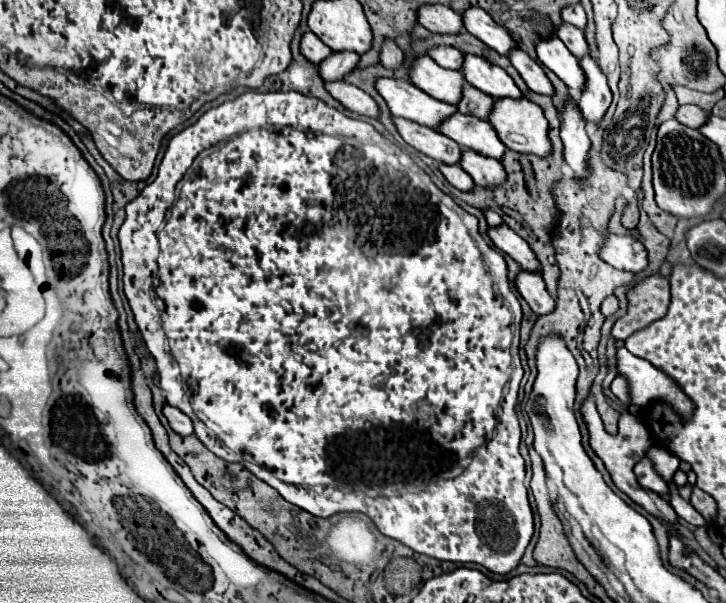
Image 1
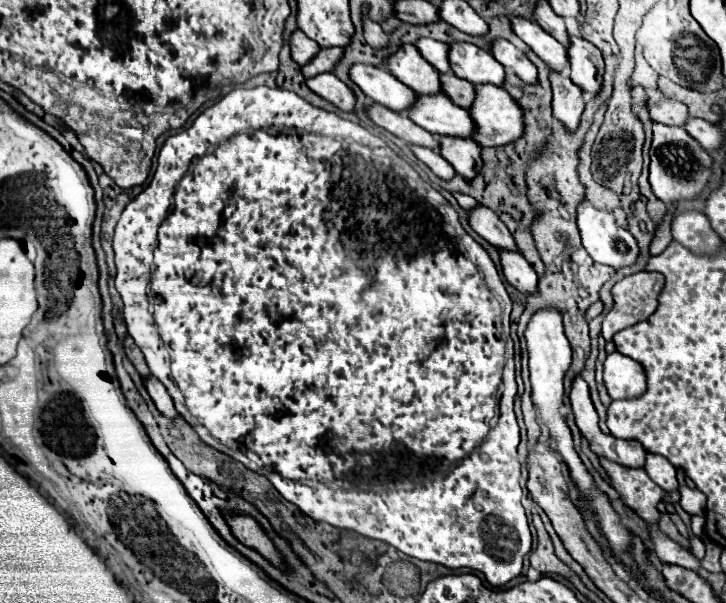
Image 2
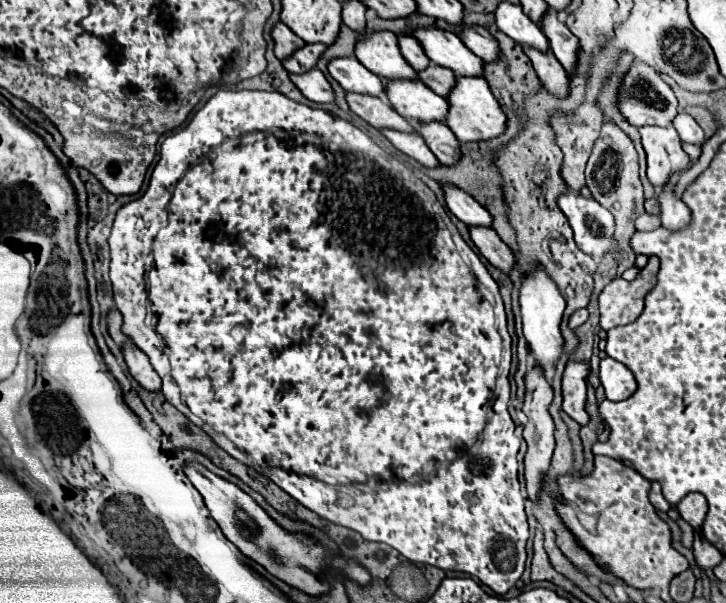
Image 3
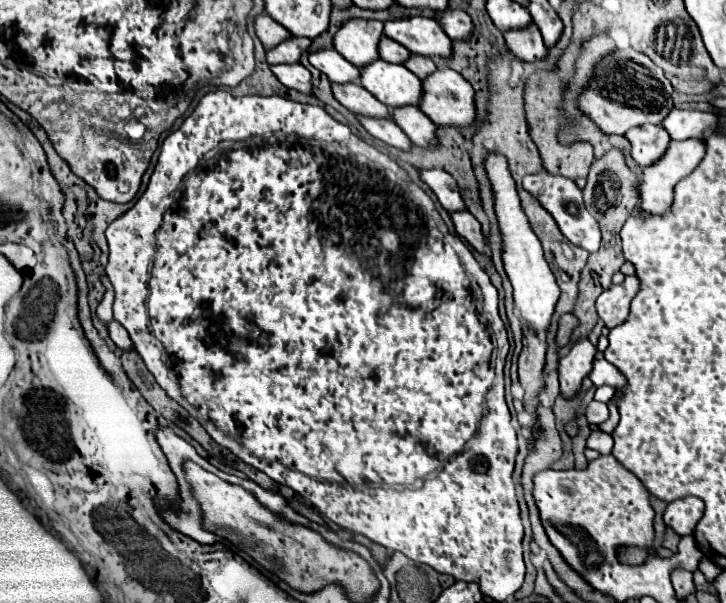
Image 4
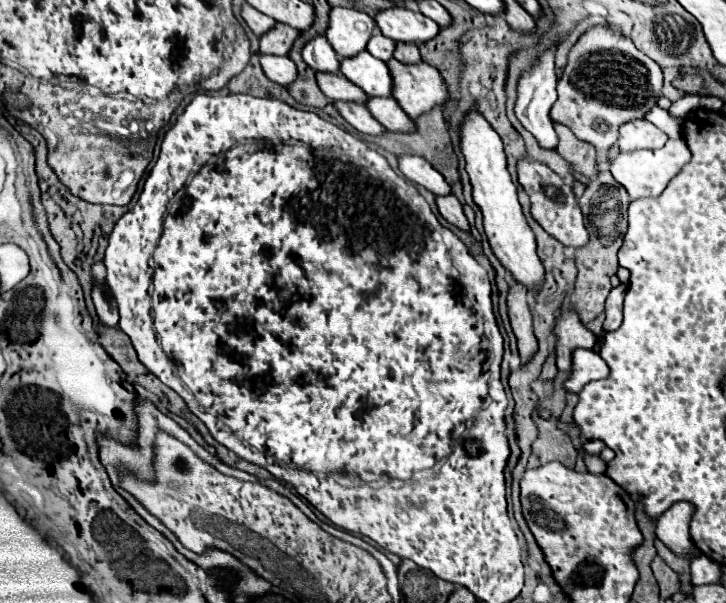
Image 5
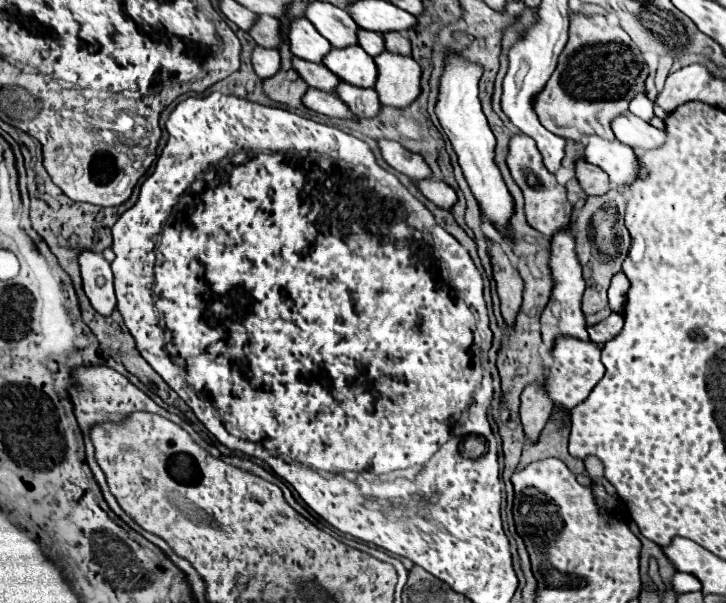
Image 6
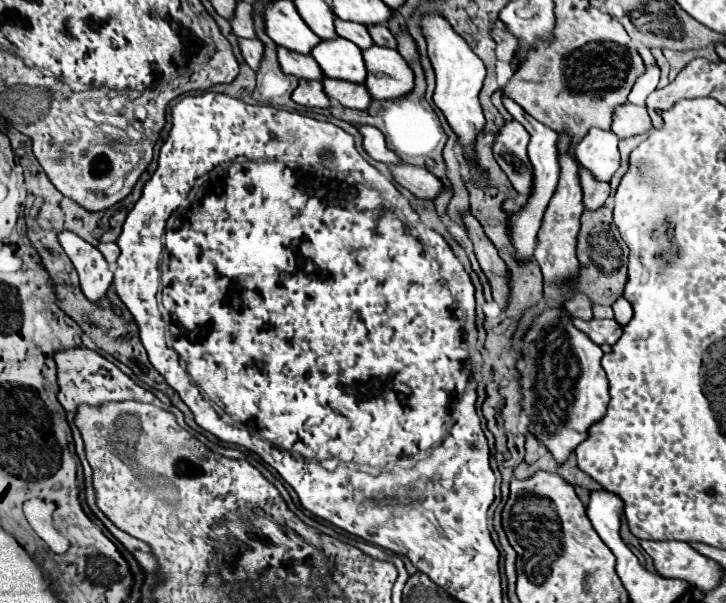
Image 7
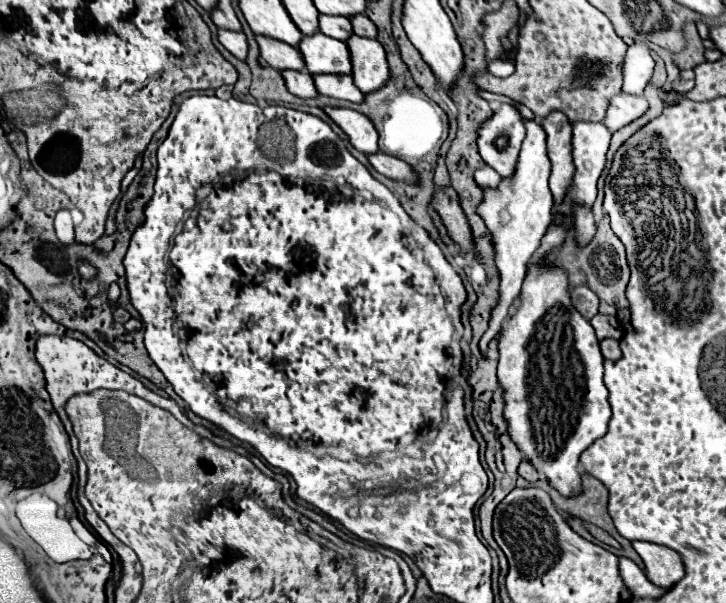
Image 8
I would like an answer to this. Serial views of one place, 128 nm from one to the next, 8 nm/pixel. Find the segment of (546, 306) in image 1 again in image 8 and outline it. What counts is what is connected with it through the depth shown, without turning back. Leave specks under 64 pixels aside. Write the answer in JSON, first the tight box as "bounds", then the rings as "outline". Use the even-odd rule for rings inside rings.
{"bounds":[368,152,418,184],"outline":[[[376,152],[376,154],[368,154],[368,160],[370,160],[370,164],[374,166],[376,172],[380,172],[380,174],[384,174],[388,178],[404,180],[408,184],[416,184],[418,182],[416,172],[406,162],[402,162],[400,158],[388,156],[384,152]]]}

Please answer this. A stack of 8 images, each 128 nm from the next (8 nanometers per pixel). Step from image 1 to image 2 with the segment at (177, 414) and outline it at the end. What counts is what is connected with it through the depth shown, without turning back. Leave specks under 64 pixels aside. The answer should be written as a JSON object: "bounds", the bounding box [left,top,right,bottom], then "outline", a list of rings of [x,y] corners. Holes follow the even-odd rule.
{"bounds":[142,376,178,418],"outline":[[[146,376],[146,378],[142,378],[144,380],[144,386],[146,386],[146,390],[148,390],[148,394],[150,394],[150,398],[154,400],[154,404],[156,404],[156,408],[164,414],[164,416],[168,416],[168,418],[174,418],[178,412],[176,412],[176,408],[174,408],[174,404],[172,404],[172,398],[168,396],[168,392],[166,392],[166,388],[164,388],[164,384],[156,378],[156,376]]]}

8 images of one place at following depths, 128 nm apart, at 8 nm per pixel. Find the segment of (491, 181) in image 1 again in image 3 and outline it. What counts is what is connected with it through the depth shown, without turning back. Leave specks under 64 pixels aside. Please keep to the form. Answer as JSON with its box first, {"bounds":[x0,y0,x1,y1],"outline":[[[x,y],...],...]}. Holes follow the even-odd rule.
{"bounds":[416,122,458,164],"outline":[[[432,122],[432,124],[418,124],[416,132],[424,138],[430,152],[438,158],[440,164],[456,164],[458,162],[458,140],[452,134],[452,130],[446,128],[444,122]]]}

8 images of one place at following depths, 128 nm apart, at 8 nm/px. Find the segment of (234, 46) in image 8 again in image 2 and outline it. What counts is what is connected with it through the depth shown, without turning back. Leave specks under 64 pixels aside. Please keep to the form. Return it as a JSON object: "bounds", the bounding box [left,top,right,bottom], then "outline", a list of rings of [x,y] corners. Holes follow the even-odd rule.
{"bounds":[306,72,354,112],"outline":[[[330,72],[318,74],[314,78],[308,78],[306,84],[314,94],[328,100],[336,108],[340,108],[344,112],[354,110],[354,94],[352,94],[352,90],[344,82],[340,82],[334,74],[330,74]]]}

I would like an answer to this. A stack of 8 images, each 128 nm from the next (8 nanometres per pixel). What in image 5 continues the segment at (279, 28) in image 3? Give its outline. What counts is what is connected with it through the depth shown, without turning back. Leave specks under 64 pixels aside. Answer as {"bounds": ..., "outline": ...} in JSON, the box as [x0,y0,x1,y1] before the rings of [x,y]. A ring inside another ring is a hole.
{"bounds":[240,4,276,36],"outline":[[[242,4],[240,6],[240,16],[244,18],[244,22],[250,26],[250,30],[256,34],[256,36],[262,36],[264,32],[268,32],[276,22],[270,18],[270,16],[264,16],[262,12],[258,12],[256,8],[248,6],[248,4]]]}

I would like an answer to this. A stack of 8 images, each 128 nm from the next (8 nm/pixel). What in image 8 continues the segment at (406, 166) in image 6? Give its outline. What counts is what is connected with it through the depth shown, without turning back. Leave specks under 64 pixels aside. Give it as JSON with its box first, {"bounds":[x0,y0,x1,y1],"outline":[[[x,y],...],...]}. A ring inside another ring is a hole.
{"bounds":[322,106,378,152],"outline":[[[322,106],[322,110],[330,116],[330,120],[334,124],[338,124],[342,128],[342,132],[350,138],[350,144],[364,152],[378,152],[378,132],[374,128],[374,124],[368,120],[368,116],[350,110],[350,108],[338,108],[338,106]]]}

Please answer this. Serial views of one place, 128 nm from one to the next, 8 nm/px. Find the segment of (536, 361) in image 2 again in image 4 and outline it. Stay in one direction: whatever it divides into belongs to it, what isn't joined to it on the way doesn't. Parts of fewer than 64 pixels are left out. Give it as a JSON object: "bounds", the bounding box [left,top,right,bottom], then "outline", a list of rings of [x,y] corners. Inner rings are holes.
{"bounds":[484,152,560,336],"outline":[[[488,152],[484,158],[484,170],[492,186],[492,200],[494,200],[494,212],[498,216],[500,236],[502,236],[502,262],[504,270],[514,286],[514,302],[520,310],[520,316],[528,328],[532,328],[536,334],[544,336],[550,318],[554,314],[554,306],[560,298],[560,288],[554,280],[554,274],[544,260],[544,252],[540,246],[540,240],[532,232],[528,218],[520,206],[516,184],[512,182],[512,174],[508,170],[508,160],[500,152]]]}

